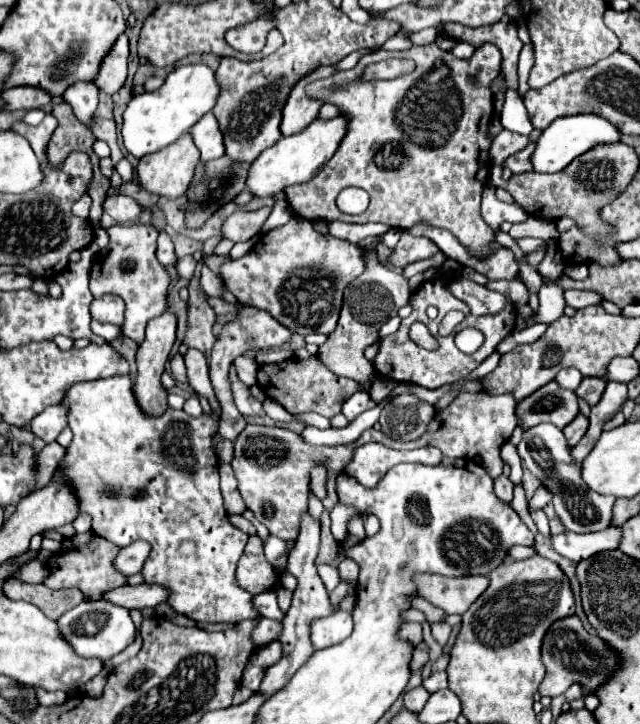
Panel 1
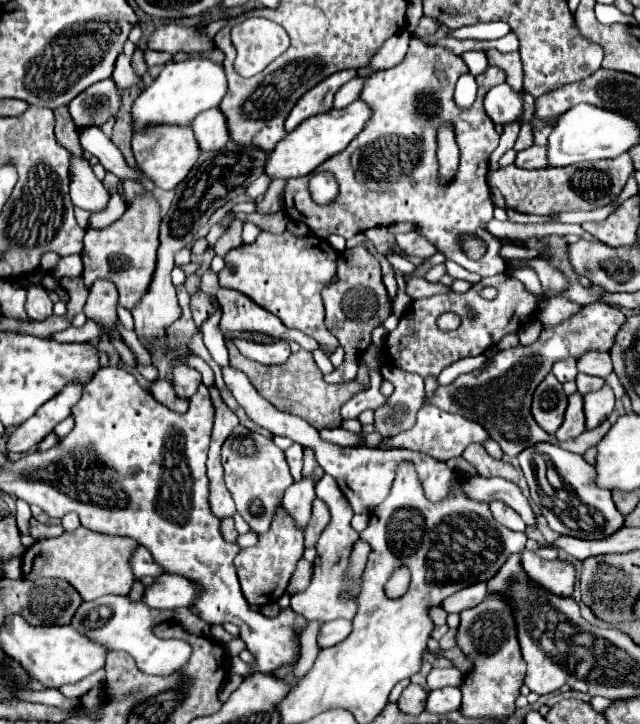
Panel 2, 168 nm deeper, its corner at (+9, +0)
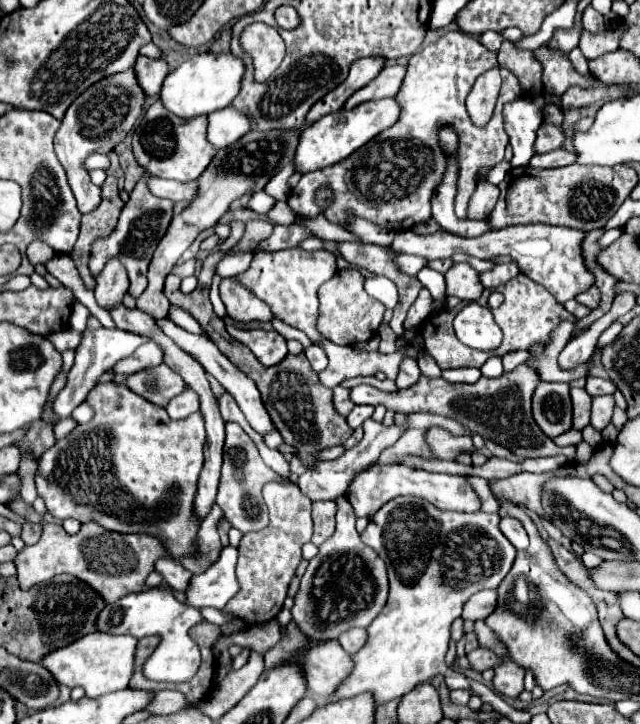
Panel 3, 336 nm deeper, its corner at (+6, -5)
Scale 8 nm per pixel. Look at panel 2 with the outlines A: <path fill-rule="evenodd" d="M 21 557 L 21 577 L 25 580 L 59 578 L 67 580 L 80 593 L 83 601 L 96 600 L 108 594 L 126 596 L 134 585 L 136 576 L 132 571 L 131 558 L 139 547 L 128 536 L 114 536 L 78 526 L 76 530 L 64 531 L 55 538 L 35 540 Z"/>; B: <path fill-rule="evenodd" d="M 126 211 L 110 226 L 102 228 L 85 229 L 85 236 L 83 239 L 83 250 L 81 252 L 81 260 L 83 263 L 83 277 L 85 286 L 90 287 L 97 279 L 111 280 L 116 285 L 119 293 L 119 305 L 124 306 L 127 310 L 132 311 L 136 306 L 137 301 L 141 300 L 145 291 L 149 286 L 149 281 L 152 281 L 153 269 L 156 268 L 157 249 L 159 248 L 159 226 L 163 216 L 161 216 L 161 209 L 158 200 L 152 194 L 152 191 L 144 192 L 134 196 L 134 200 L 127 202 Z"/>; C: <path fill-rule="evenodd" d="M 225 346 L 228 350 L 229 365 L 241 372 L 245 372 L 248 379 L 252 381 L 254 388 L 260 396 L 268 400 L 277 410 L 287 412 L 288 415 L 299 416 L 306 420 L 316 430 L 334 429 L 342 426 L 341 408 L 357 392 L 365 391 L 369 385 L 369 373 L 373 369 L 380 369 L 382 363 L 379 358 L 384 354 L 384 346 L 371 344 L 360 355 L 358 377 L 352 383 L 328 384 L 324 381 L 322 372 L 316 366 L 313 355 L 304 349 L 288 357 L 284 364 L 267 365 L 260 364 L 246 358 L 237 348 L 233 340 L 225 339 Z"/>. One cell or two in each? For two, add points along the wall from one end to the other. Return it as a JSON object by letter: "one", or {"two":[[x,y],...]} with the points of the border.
{"A":"one","B":"one","C":"one"}

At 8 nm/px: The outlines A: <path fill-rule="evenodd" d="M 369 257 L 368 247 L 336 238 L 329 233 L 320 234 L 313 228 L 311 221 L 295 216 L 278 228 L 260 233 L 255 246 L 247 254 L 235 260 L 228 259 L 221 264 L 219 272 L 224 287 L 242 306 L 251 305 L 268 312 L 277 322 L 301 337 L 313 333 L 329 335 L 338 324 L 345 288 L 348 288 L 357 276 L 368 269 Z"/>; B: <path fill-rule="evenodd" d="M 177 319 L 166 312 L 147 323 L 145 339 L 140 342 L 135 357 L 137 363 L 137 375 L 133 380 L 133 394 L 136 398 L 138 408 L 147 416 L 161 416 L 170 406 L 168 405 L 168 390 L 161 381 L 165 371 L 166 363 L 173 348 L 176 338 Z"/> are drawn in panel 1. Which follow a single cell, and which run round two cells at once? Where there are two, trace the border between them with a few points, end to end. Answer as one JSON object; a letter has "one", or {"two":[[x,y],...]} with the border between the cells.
{"A":"one","B":"one"}

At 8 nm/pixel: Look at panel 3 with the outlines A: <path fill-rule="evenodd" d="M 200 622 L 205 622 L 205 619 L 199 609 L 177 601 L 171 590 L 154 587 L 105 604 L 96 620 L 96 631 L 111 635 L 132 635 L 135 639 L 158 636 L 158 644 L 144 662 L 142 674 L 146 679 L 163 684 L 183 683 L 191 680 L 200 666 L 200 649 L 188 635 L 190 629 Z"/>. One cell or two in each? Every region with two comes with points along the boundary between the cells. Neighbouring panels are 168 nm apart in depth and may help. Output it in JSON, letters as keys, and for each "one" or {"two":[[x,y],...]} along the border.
{"A":"one"}

